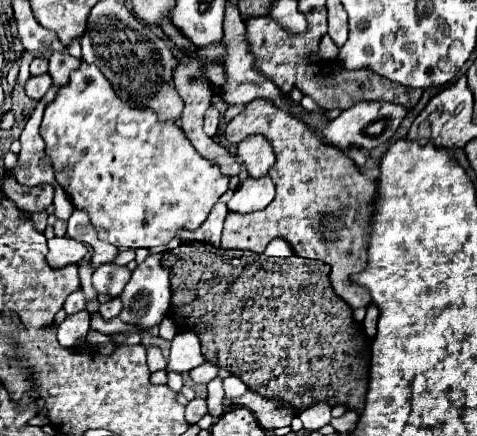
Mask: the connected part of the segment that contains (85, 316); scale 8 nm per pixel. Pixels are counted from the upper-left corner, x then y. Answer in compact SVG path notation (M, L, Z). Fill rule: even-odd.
M82 310L80 314L74 314L74 316L66 316L66 320L56 326L58 342L68 348L82 346L86 342L86 334L90 330L90 320L91 314L88 314L88 310Z

